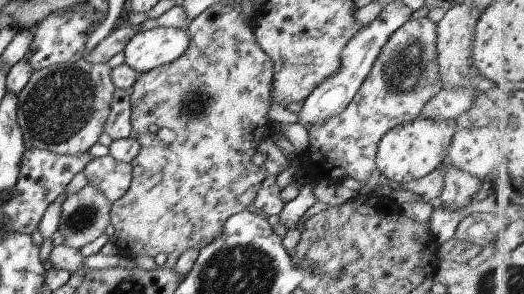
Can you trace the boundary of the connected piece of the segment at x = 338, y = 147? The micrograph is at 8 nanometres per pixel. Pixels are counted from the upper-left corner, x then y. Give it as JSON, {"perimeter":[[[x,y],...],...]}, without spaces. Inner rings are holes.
{"perimeter":[[[427,17],[409,18],[387,38],[382,50],[350,102],[337,115],[306,127],[306,150],[294,161],[315,186],[323,179],[334,185],[344,177],[375,185],[382,181],[376,168],[377,144],[392,127],[412,122],[435,94],[442,92],[436,62],[436,26]]]}

